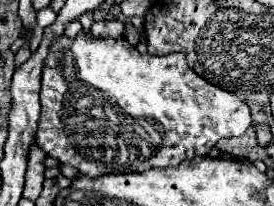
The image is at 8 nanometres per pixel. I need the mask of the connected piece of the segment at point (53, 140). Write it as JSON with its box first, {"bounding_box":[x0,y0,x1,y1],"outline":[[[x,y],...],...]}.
{"bounding_box":[37,31,249,179],"outline":[[[83,31],[77,39],[67,39],[65,35],[57,39],[45,59],[37,143],[49,157],[93,179],[99,175],[139,173],[153,167],[175,167],[185,159],[205,157],[219,139],[243,135],[249,125],[247,103],[235,93],[207,83],[189,69],[185,57],[179,53],[167,57],[141,55],[127,39],[91,39]]]}

